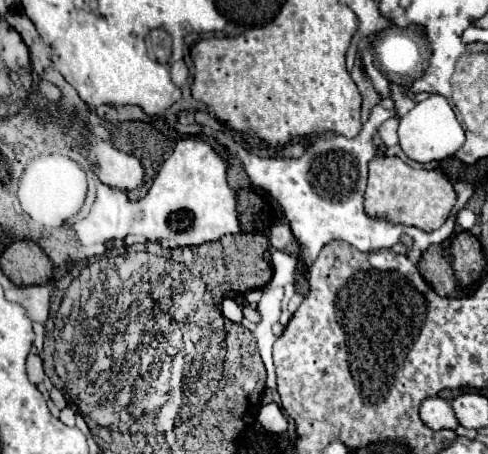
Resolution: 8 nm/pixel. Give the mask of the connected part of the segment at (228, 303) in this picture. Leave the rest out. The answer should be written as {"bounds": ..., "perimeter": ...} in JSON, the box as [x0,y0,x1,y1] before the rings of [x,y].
{"bounds":[221,299,243,323],"perimeter":[[[225,299],[221,311],[223,311],[223,317],[227,317],[233,323],[241,323],[241,319],[243,319],[243,311],[233,299]]]}

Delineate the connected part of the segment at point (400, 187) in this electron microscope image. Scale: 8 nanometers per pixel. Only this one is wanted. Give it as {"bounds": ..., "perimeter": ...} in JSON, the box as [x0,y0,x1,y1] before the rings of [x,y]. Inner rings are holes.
{"bounds":[365,155,455,231],"perimeter":[[[379,155],[369,163],[369,181],[365,189],[365,213],[371,217],[385,217],[391,223],[415,225],[423,231],[439,229],[455,205],[455,191],[451,181],[441,171],[427,171],[409,167],[399,157]]]}

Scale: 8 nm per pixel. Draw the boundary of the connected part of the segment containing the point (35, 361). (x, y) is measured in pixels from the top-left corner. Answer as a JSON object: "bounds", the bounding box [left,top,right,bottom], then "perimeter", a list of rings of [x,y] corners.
{"bounds":[27,353,45,385],"perimeter":[[[31,353],[27,357],[27,375],[29,375],[29,381],[33,385],[39,385],[43,379],[45,379],[45,373],[43,373],[43,365],[41,365],[41,359],[37,353]]]}

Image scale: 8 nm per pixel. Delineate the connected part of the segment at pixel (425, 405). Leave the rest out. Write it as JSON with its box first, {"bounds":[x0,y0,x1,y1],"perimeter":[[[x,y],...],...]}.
{"bounds":[421,397,459,431],"perimeter":[[[429,397],[421,403],[421,419],[433,431],[441,429],[457,429],[459,421],[451,409],[451,403],[441,397]]]}

